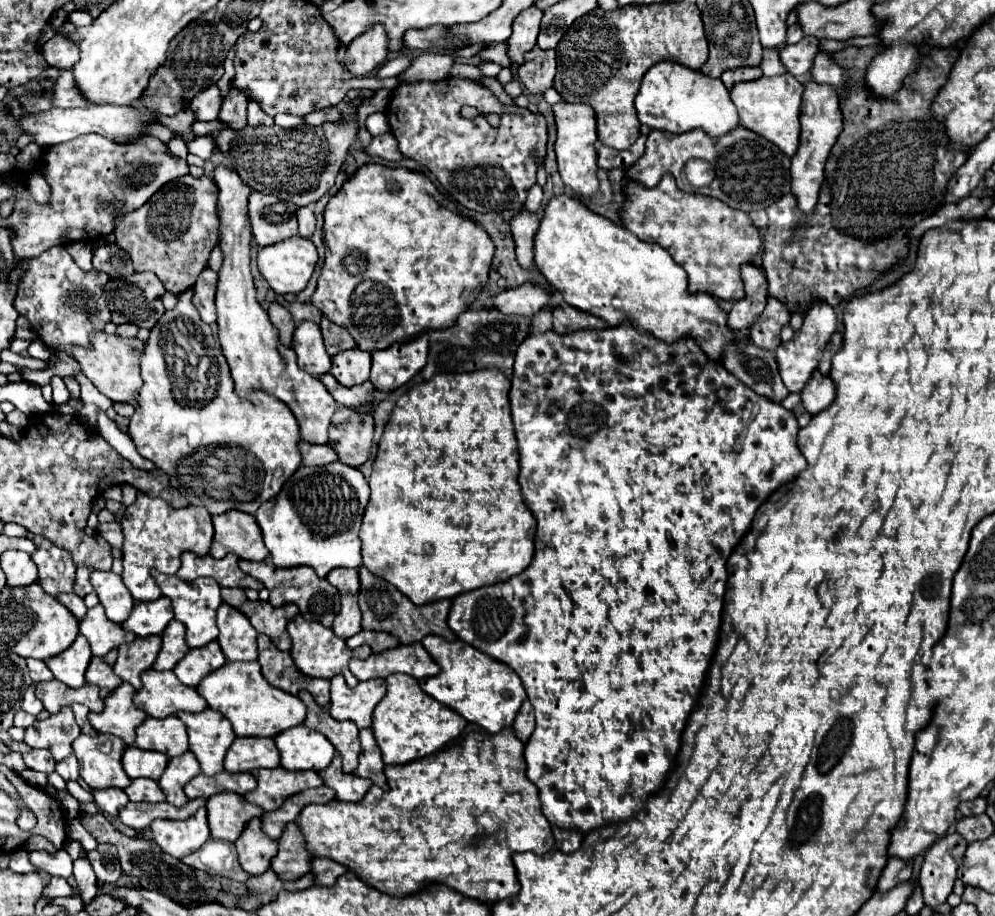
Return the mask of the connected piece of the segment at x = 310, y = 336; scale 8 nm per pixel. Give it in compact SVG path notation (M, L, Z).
M301 322L293 336L293 350L299 358L299 368L313 376L321 376L329 372L331 358L325 350L319 324L315 322Z

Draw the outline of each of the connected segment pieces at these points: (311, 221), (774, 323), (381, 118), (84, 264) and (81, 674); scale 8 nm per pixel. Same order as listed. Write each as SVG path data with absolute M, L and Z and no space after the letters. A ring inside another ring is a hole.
M299 208L297 210L297 220L299 220L299 236L309 238L315 230L315 216L309 208Z
M769 296L763 314L757 318L753 328L749 330L751 340L759 348L767 348L767 350L773 352L779 346L779 342L781 342L779 332L789 322L789 318L791 318L791 314L789 314L787 306L783 302L779 302L777 298Z
M381 112L367 116L365 126L367 126L367 130L369 130L371 136L379 136L379 134L383 134L383 132L389 130L389 124L387 124L387 120L385 120L385 114L381 114Z
M73 242L73 244L67 244L67 252L73 256L73 260L77 262L77 266L81 270L93 270L93 264L91 264L93 246L89 242Z
M77 636L77 640L65 652L61 652L61 656L47 660L47 666L53 672L53 676L69 688L81 688L85 684L85 670L89 666L89 660L89 642L83 636Z

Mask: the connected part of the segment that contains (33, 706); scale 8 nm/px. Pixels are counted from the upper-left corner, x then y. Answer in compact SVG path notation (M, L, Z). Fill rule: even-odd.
M29 686L29 688L27 688L21 708L23 708L25 712L33 714L33 716L37 716L37 714L43 710L43 704L41 704L41 700L35 696L35 688L33 688L33 686Z

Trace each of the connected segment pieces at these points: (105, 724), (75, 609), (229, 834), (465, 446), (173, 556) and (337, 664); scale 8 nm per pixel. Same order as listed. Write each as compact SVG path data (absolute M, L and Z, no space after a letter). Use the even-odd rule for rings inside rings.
M123 682L107 698L101 714L89 714L91 726L101 734L119 736L127 746L135 744L135 730L147 718L145 712L133 704L133 686Z
M57 594L57 600L61 600L61 604L69 610L69 612L73 612L73 616L77 618L77 620L83 620L83 616L85 616L85 612L87 612L87 606L85 606L85 602L83 602L83 598L77 598L77 594Z
M219 792L207 800L207 820L211 836L225 842L235 842L251 818L261 816L261 808L247 802L235 792Z
M495 368L475 370L475 372L465 372L465 374L433 376L431 380L413 386L407 394L403 394L397 400L391 420L385 426L385 432L379 442L379 452L373 462L373 474L369 476L371 498L365 508L363 522L361 522L361 534L359 534L363 542L363 548L361 548L363 566L369 568L369 572L387 580L389 584L393 584L397 590L401 590L416 606L437 602L443 598L453 598L461 592L469 592L481 586L509 580L511 576L523 572L533 560L535 516L527 508L523 494L521 494L519 480L517 480L519 478L519 452L517 452L517 440L513 432L509 398L507 398L509 388L511 388L511 382Z
M137 492L137 500L125 508L123 520L123 584L131 592L135 602L151 602L161 596L157 582L151 576L151 568L157 568L163 574L177 574L179 558L185 550L205 556L213 540L211 514L201 506L173 508L161 498L151 498L143 492Z
M297 616L287 624L287 632L289 632L291 642L293 642L289 654L295 662L295 666L299 668L299 672L303 672L309 678L333 678L335 674L341 674L349 688L357 686L359 680L349 672L347 662L349 662L349 658L367 658L371 654L369 646L359 646L357 650L351 650L351 648L347 648L343 638L337 638L333 634L331 628L325 628L323 624L317 624L317 622L305 622Z

